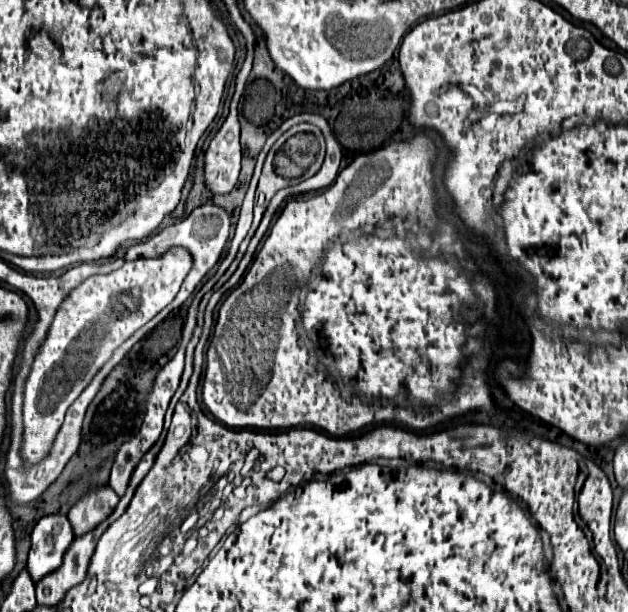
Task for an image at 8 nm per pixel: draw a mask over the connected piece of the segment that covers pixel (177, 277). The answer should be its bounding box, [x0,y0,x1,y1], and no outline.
[22,247,192,465]

